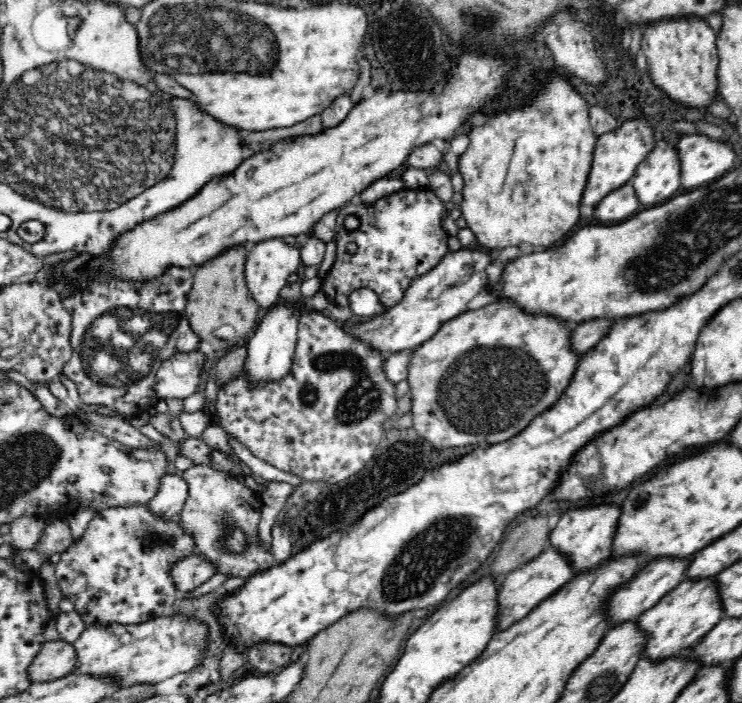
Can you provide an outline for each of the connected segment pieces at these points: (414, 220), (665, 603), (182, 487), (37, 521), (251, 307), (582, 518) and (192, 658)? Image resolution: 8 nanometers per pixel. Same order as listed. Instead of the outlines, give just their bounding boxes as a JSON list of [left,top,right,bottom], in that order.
[[321,187,449,306],[638,576,726,660],[149,472,188,518],[10,515,47,550],[185,246,259,354],[550,503,622,570],[73,611,209,684]]

